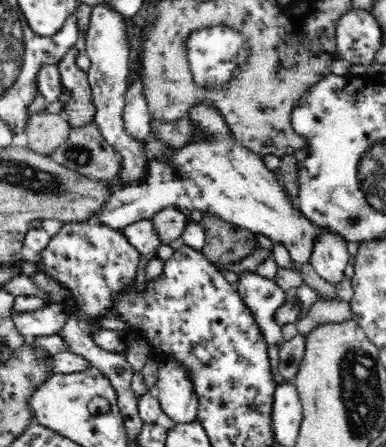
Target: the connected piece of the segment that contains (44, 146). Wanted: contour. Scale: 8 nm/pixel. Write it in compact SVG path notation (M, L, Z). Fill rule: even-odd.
M35 113L29 117L25 127L27 147L48 156L68 139L70 128L71 125L61 114Z

